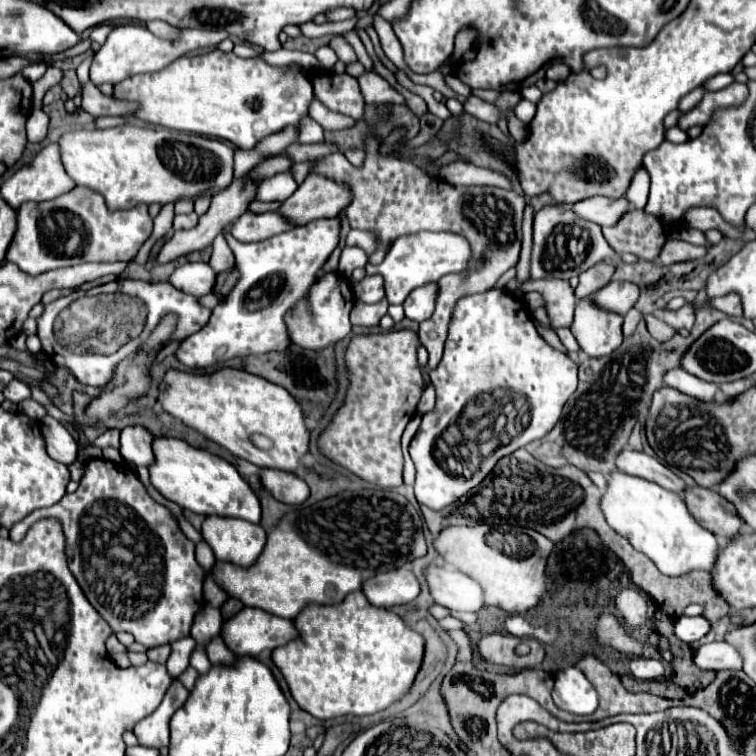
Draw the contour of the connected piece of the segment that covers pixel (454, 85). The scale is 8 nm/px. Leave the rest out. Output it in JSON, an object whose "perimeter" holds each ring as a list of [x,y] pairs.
{"perimeter":[[[446,76],[446,82],[448,82],[448,86],[460,96],[460,98],[468,98],[468,96],[472,96],[472,88],[470,86],[466,86],[458,76]]]}

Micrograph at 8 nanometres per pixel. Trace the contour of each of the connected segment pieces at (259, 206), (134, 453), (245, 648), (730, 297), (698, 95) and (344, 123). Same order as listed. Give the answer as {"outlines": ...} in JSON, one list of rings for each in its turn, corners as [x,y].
{"outlines":[[[[254,200],[250,205],[249,205],[249,211],[254,212],[256,214],[264,213],[267,211],[276,211],[280,207],[281,203],[280,202],[261,202]]],[[[126,426],[120,436],[122,458],[136,466],[150,466],[154,462],[152,440],[154,436],[144,426]]],[[[242,608],[236,616],[222,622],[220,636],[222,636],[224,644],[228,646],[228,650],[232,650],[236,656],[258,656],[262,650],[274,650],[274,648],[290,642],[292,638],[298,636],[298,632],[296,632],[294,624],[286,618],[274,616],[260,608]]],[[[726,294],[726,296],[718,296],[718,298],[712,298],[712,306],[722,310],[724,314],[732,316],[732,318],[740,318],[742,316],[742,304],[740,304],[740,296],[738,294]]],[[[696,88],[694,92],[690,92],[690,94],[686,94],[682,100],[680,100],[680,104],[678,104],[678,110],[680,112],[688,112],[688,110],[692,110],[700,100],[702,100],[702,96],[704,96],[704,88]]],[[[312,100],[310,102],[310,118],[314,118],[320,126],[324,126],[326,130],[332,130],[332,126],[338,126],[338,128],[352,128],[356,124],[356,120],[344,116],[344,114],[336,114],[332,110],[328,110],[320,100]]]]}

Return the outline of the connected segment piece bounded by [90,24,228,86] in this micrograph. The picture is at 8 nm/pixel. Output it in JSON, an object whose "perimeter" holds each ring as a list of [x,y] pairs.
{"perimeter":[[[118,26],[110,32],[108,40],[104,46],[96,52],[94,62],[90,66],[90,80],[98,86],[104,82],[118,84],[126,80],[128,76],[134,74],[146,74],[146,72],[160,72],[168,64],[172,64],[176,58],[194,52],[194,50],[206,50],[206,48],[216,48],[218,42],[228,38],[228,32],[210,32],[210,30],[192,30],[192,28],[182,28],[180,36],[176,40],[166,40],[160,36],[154,36],[146,26]]]}

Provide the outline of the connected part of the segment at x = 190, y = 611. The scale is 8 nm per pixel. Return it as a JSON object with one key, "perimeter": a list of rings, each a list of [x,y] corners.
{"perimeter":[[[92,458],[88,460],[86,464],[86,474],[78,486],[78,490],[74,494],[66,494],[58,504],[50,506],[50,508],[40,508],[40,510],[34,510],[30,516],[26,516],[24,520],[20,520],[18,524],[12,526],[10,530],[10,540],[12,542],[20,542],[24,538],[24,534],[28,532],[28,526],[32,526],[34,522],[42,520],[42,518],[58,518],[62,520],[62,526],[64,526],[64,532],[66,532],[66,554],[68,554],[68,564],[70,564],[70,570],[74,574],[74,578],[78,580],[80,588],[84,590],[86,598],[90,600],[90,604],[100,612],[100,616],[112,626],[114,632],[132,632],[136,642],[148,642],[148,640],[174,640],[172,636],[188,636],[190,634],[190,626],[192,626],[192,620],[196,616],[196,612],[204,606],[204,598],[202,598],[202,584],[206,580],[206,572],[204,568],[196,562],[194,558],[194,542],[190,538],[186,538],[186,534],[180,530],[180,524],[178,524],[178,518],[166,508],[162,506],[160,502],[156,502],[148,492],[146,492],[146,486],[140,482],[136,470],[132,470],[130,466],[124,466],[124,464],[114,464],[114,462],[108,462],[108,460],[102,460],[102,458]]]}

